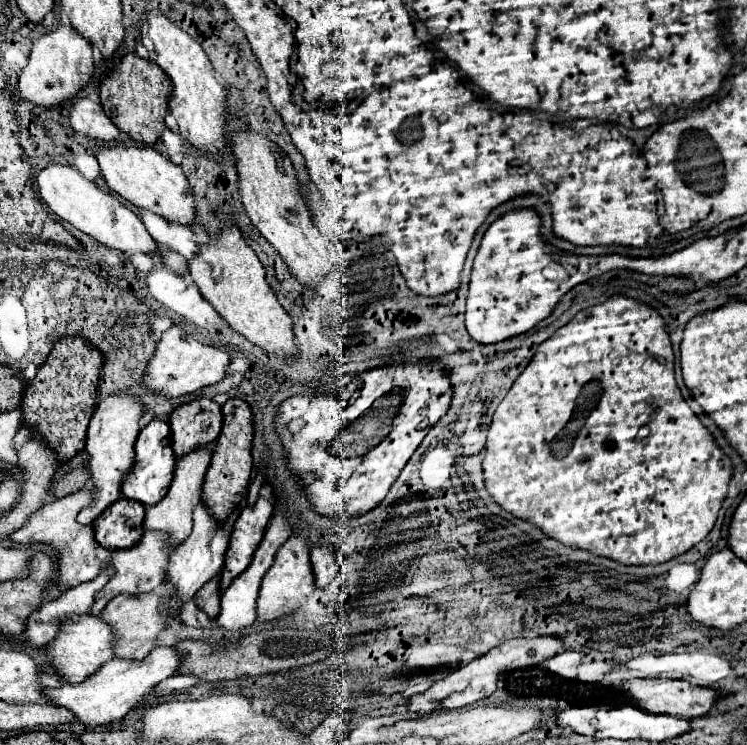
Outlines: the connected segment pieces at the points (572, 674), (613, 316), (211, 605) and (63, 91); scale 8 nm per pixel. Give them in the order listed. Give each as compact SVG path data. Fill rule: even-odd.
M561 651L545 661L545 667L563 679L577 679L577 667L581 663L579 651Z
M621 294L608 298L604 303L597 304L597 307L579 311L565 327L557 329L545 343L539 345L533 361L517 377L507 397L499 403L493 415L493 423L489 427L483 457L485 487L493 497L493 501L503 511L509 511L515 517L529 521L531 525L541 529L547 537L553 537L567 547L591 551L593 555L621 561L621 565L659 565L671 561L673 557L689 551L699 541L703 541L715 525L717 511L721 509L721 503L727 495L729 479L731 479L729 457L717 447L711 433L687 407L675 383L673 349L663 319L657 315L655 309ZM643 425L649 425L649 435L641 441L635 441L633 437Z
M219 579L207 581L195 595L195 605L209 615L209 619L215 619L219 613Z
M59 25L51 33L45 33L33 43L31 57L27 67L19 77L19 93L25 101L31 101L37 107L53 109L61 103L71 101L93 77L93 55L91 45L71 27Z

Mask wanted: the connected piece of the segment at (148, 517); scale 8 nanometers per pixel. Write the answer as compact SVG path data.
M197 449L195 453L177 459L177 469L173 473L173 485L169 487L169 493L157 505L145 509L145 521L143 521L145 531L169 533L171 545L179 545L189 537L193 527L193 509L201 503L201 481L205 477L209 461L211 461L209 449Z

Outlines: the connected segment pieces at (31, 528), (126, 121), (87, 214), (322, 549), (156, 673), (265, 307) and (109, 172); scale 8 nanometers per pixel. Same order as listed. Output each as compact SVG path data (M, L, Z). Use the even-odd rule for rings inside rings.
M81 489L77 493L73 493L71 497L63 497L63 499L55 499L51 503L45 503L37 513L33 513L33 517L29 517L29 521L17 529L15 533L9 535L9 539L13 543L45 543L51 545L57 551L57 559L59 559L59 575L53 579L53 583L57 583L61 589L73 589L85 581L95 579L101 573L101 561L99 557L95 557L95 549L99 547L93 535L93 525L79 525L75 521L77 513L89 505L93 493L89 489Z
M127 53L121 63L103 79L101 103L107 117L133 141L143 145L155 145L165 129L165 115L169 111L169 89L171 81L153 61L141 59L135 53Z
M51 163L43 171L39 171L37 185L39 185L39 193L43 201L49 205L49 209L55 215L71 223L75 229L91 235L99 243L107 245L109 249L117 249L121 253L147 253L147 255L157 251L159 245L147 233L141 219L127 205L123 205L117 197L99 189L95 183L87 181L73 167Z
M325 545L313 547L311 549L311 567L313 567L313 575L315 575L315 585L321 589L327 587L339 571L339 561L337 561L335 549L325 547Z
M157 647L149 653L149 657L141 661L127 661L115 657L113 661L107 661L101 669L97 669L93 677L87 677L79 685L65 683L61 687L45 687L45 699L57 707L67 707L85 727L95 729L111 725L125 717L147 693L151 693L153 685L157 685L161 679L173 677L179 669L179 663L181 655L173 647Z
M237 227L223 229L213 243L203 245L199 255L189 261L189 273L201 295L217 309L217 313L229 323L233 331L241 333L247 341L255 343L267 353L277 355L279 359L291 359L299 355L293 343L291 317L269 289L261 261L245 243Z
M123 143L117 145L103 145L97 151L97 161L101 165L103 179L107 181L109 189L123 199L127 199L131 205L157 213L159 217L195 227L195 203L191 195L189 181L183 173L183 169L175 163L171 163L161 153L153 151L151 147L127 147Z

